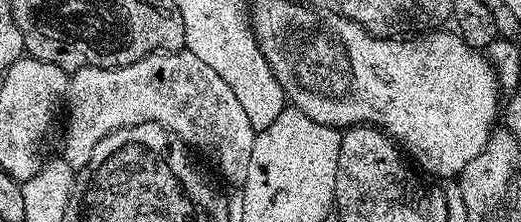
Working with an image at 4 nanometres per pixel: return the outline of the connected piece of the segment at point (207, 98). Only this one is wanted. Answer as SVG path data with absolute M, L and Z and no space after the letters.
M188 50L179 52L152 52L150 56L144 56L139 62L131 62L122 68L80 68L79 71L72 73L69 77L69 95L67 97L67 108L69 104L69 117L65 120L65 152L63 158L69 163L70 168L80 170L84 168L85 164L91 158L91 154L95 150L95 146L107 134L111 134L120 128L127 126L135 126L136 124L158 124L167 130L171 130L186 146L190 149L202 152L211 163L217 167L217 172L226 180L227 183L233 184L229 186L244 185L247 178L247 166L251 166L251 146L253 145L253 137L255 131L249 118L247 118L246 111L240 106L239 101L235 98L235 93L227 86L223 79L219 78L210 66L202 62L200 58L195 58L195 54L191 54Z

